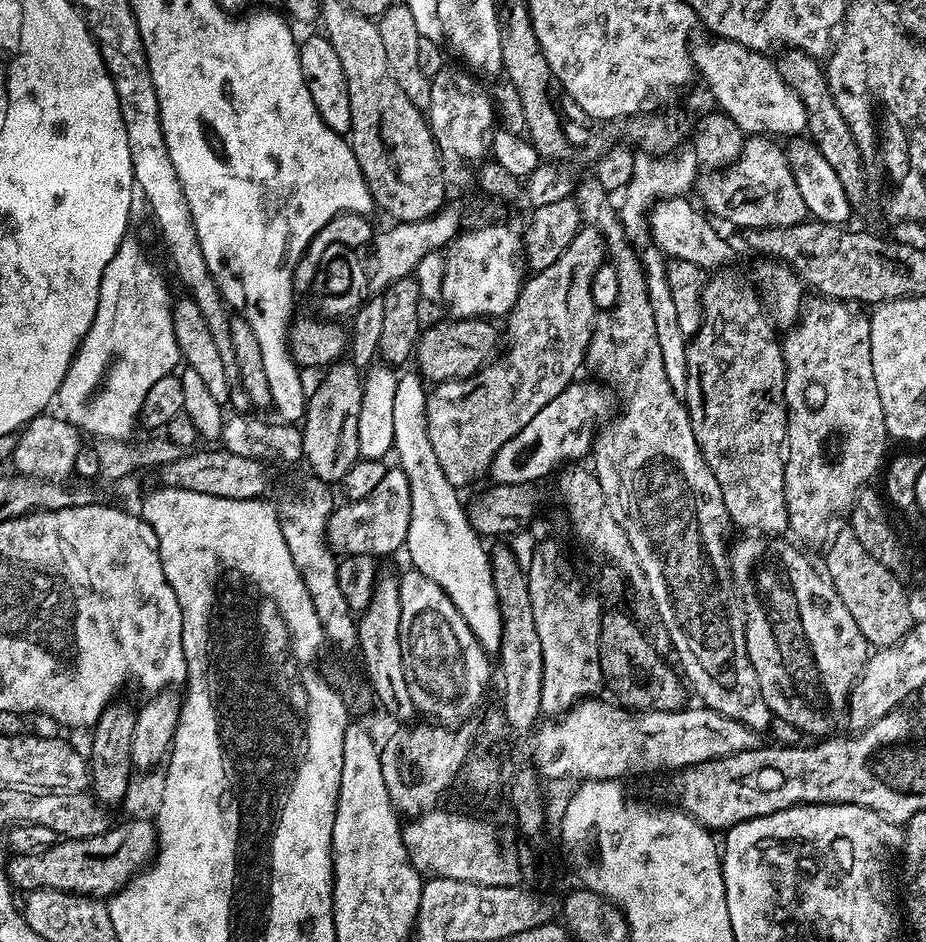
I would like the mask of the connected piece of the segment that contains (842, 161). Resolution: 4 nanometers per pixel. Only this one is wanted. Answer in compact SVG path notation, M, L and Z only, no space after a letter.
M788 50L783 53L785 55L781 60L775 61L778 74L782 74L782 82L786 82L786 86L790 86L790 90L794 90L794 94L798 94L798 98L802 100L802 106L806 106L806 129L807 139L815 144L816 148L822 154L822 158L826 158L826 162L830 162L830 167L834 169L834 174L838 174L838 182L842 182L842 190L846 190L846 198L853 206L860 206L864 196L866 200L866 192L862 185L865 183L864 163L860 157L858 150L858 142L854 142L854 134L850 134L850 126L846 126L846 118L842 118L842 110L838 110L838 102L834 102L834 98L828 89L828 78L823 67L820 68L815 59L805 56L795 50Z

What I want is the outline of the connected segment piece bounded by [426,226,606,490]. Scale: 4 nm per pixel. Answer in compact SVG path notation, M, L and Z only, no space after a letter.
M581 227L574 242L566 246L562 258L558 258L554 266L546 266L546 270L529 275L521 283L516 305L506 317L508 332L506 328L506 351L503 355L485 364L482 371L473 376L467 376L464 380L445 380L428 392L426 414L430 442L434 446L434 454L438 454L438 466L442 466L442 474L446 474L446 478L450 478L458 490L463 489L463 484L483 477L494 454L502 450L503 444L510 442L510 438L514 438L514 434L518 434L518 430L522 430L522 426L526 426L526 422L530 422L530 418L534 418L534 414L538 414L546 402L558 398L558 394L562 394L562 390L566 390L577 379L576 371L585 363L588 343L598 315L590 286L594 274L604 263L604 239L596 229Z

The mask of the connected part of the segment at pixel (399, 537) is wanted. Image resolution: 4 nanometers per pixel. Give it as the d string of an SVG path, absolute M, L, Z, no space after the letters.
M398 466L387 469L378 486L364 498L348 500L341 508L333 507L328 513L326 539L333 553L341 557L366 554L383 558L405 547L410 530L410 486L406 474Z

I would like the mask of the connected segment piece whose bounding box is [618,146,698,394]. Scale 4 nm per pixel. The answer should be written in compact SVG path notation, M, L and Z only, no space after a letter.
M692 146L683 148L671 154L637 155L634 162L634 174L630 174L630 182L624 187L622 193L624 201L618 204L618 215L624 227L624 235L628 237L632 247L639 250L640 264L644 268L646 278L646 294L650 294L650 306L654 310L654 330L658 330L658 346L662 346L662 366L666 366L666 378L677 394L682 394L686 390L688 345L682 329L678 326L678 314L674 311L674 298L670 295L670 284L666 282L666 270L668 269L666 257L659 248L649 246L648 211L660 200L670 200L675 196L684 198L689 195L688 191L691 188L693 191L698 180L696 149Z

